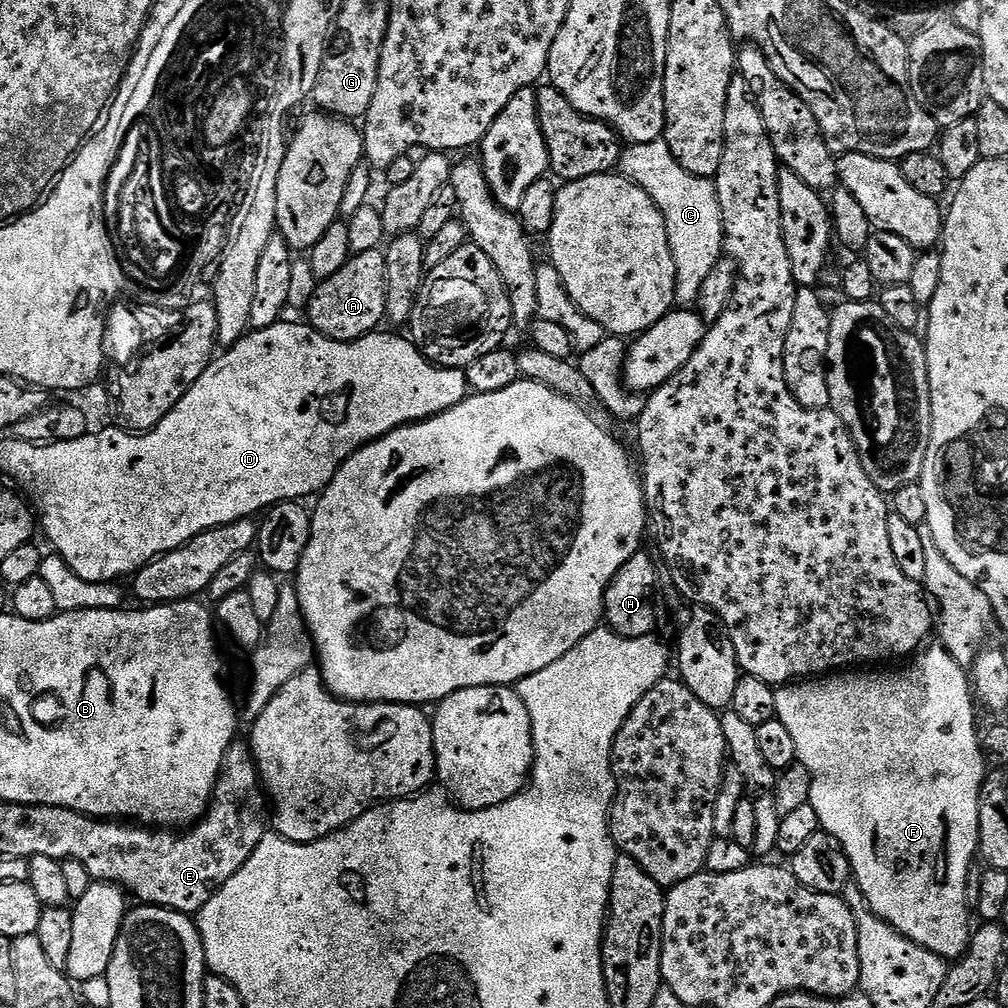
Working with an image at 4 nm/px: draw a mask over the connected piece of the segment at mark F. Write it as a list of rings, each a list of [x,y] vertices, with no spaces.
[[[928,646],[923,649],[911,661],[913,662],[909,668],[900,668],[897,672],[876,672],[880,670],[844,670],[839,674],[828,674],[823,678],[805,678],[799,682],[793,682],[776,688],[776,719],[781,720],[786,726],[786,730],[790,730],[790,734],[796,743],[796,758],[799,763],[806,766],[806,770],[810,770],[812,775],[812,799],[811,804],[814,810],[818,810],[818,818],[820,819],[820,827],[823,831],[829,832],[834,838],[838,838],[838,842],[846,850],[848,860],[852,864],[852,875],[854,881],[861,888],[861,893],[865,896],[869,909],[880,916],[888,924],[896,928],[906,937],[906,939],[913,940],[920,944],[928,951],[943,957],[948,962],[959,961],[963,956],[964,951],[968,948],[968,941],[970,939],[970,927],[968,928],[968,913],[970,916],[970,907],[966,896],[967,876],[974,870],[974,864],[978,856],[978,849],[980,846],[980,827],[978,826],[978,814],[980,813],[980,791],[986,779],[986,765],[983,758],[983,750],[981,748],[981,733],[976,733],[976,712],[972,709],[972,700],[974,704],[974,689],[970,683],[969,673],[966,671],[965,665],[959,664],[957,660],[949,654],[947,648],[943,646]]]

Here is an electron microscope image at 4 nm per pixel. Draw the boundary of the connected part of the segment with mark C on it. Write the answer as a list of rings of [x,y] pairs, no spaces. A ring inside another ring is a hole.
[[[662,138],[654,142],[628,144],[621,151],[618,172],[646,190],[654,206],[658,206],[666,222],[670,254],[676,267],[676,304],[695,305],[702,282],[706,282],[714,262],[718,262],[724,252],[722,206],[718,202],[715,183],[707,176],[695,176],[682,170],[674,154],[670,154],[670,146]]]

